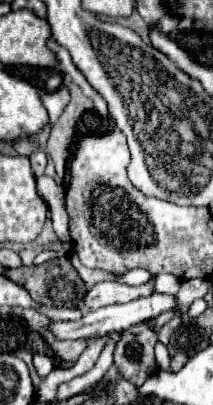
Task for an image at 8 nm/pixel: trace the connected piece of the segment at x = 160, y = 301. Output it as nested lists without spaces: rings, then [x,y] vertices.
[[[151,294],[151,296],[139,298],[139,300],[131,300],[127,304],[113,304],[113,306],[103,306],[99,310],[87,310],[81,320],[77,320],[77,322],[55,322],[55,324],[51,324],[51,330],[55,332],[57,338],[83,338],[89,342],[89,340],[95,340],[107,332],[127,330],[133,324],[155,318],[163,312],[173,310],[175,306],[177,306],[177,298],[173,294]]]

